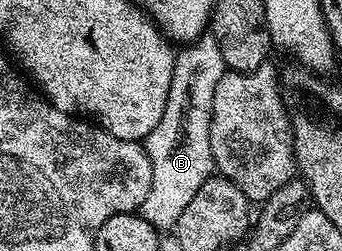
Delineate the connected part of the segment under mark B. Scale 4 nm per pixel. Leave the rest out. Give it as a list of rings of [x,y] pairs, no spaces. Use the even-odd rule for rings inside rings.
[[[210,33],[182,46],[174,56],[173,78],[167,91],[167,107],[163,107],[163,119],[159,119],[159,124],[143,142],[147,159],[151,161],[151,189],[139,212],[158,231],[169,231],[176,226],[179,215],[183,215],[196,191],[213,175],[209,127],[215,89],[226,72],[218,41]]]

